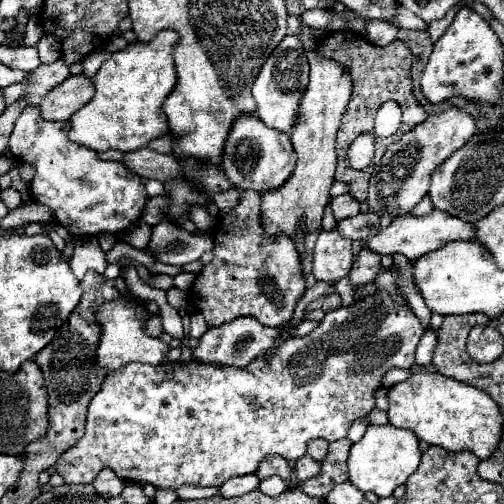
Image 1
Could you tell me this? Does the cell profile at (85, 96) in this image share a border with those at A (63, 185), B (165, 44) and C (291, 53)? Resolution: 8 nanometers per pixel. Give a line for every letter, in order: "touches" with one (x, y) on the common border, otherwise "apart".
A: touches (46, 119)
B: touches (86, 103)
C: apart

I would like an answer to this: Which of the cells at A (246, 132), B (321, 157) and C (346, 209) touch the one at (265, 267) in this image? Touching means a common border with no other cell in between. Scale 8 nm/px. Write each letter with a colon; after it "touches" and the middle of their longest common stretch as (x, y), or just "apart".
A: touches (253, 190)
B: touches (262, 225)
C: apart

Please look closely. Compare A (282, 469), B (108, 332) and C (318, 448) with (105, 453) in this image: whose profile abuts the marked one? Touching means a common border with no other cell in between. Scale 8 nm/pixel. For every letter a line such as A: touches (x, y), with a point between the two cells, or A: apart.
A: touches (270, 455)
B: touches (137, 362)
C: touches (314, 439)

